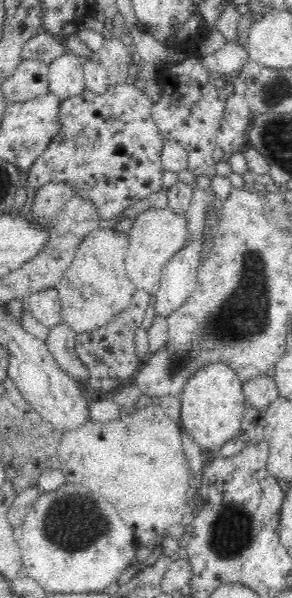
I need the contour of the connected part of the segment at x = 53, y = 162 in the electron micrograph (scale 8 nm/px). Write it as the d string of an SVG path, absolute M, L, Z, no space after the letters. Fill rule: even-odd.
M115 76L102 93L85 87L78 95L63 99L59 105L61 130L40 158L36 159L36 163L30 166L28 180L22 184L23 194L32 193L51 182L63 182L76 190L80 198L89 199L101 219L112 221L138 199L160 191L164 171L161 153L165 137L152 117L153 102L152 90L141 90L127 76Z

